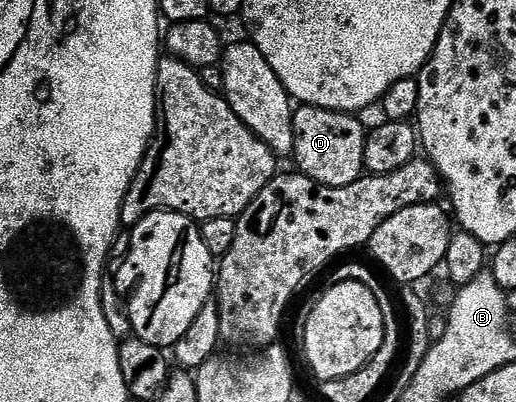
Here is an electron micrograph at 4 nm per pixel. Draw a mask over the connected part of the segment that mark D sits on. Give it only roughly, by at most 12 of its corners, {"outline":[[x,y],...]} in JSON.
{"outline":[[301,105],[296,168],[327,187],[366,172],[360,116]]}

